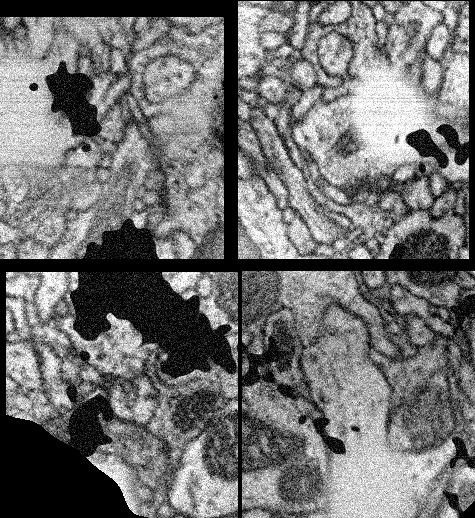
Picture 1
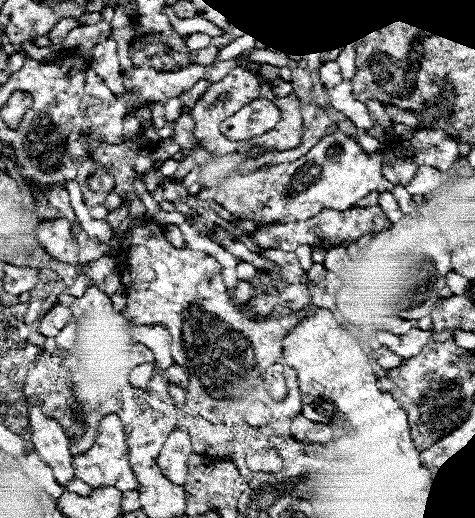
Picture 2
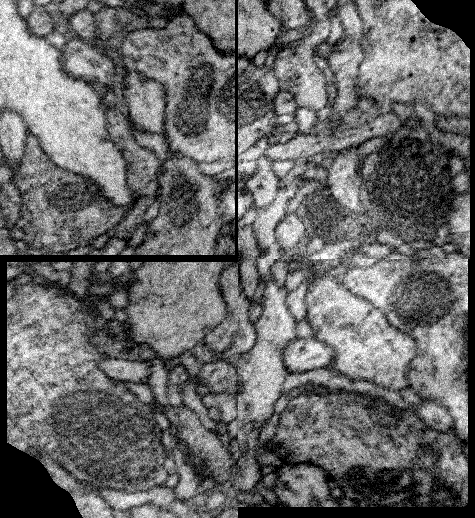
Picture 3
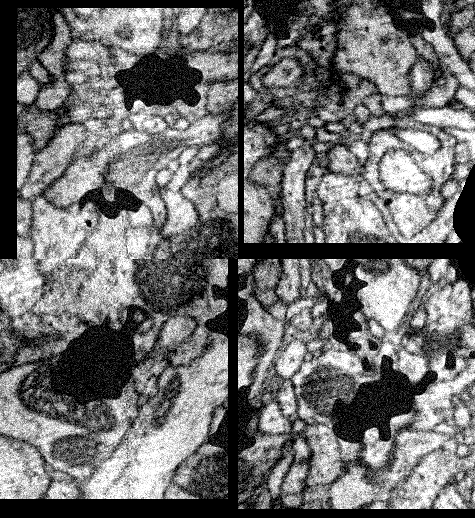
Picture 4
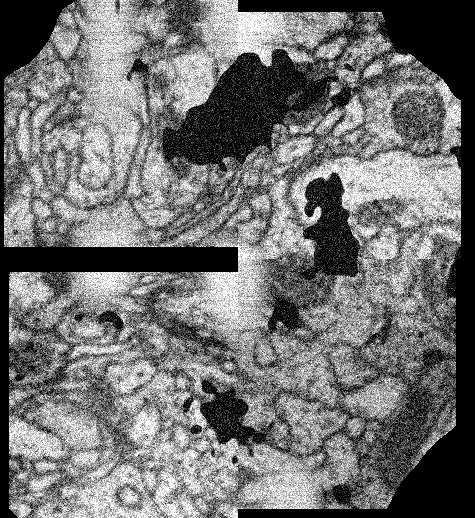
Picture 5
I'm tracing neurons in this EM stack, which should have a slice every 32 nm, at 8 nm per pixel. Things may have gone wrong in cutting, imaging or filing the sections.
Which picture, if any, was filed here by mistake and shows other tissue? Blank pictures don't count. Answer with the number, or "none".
3

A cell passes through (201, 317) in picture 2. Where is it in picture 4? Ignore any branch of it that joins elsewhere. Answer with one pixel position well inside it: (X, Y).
(186, 259)

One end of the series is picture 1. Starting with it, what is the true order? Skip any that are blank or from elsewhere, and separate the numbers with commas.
1, 4, 5, 2

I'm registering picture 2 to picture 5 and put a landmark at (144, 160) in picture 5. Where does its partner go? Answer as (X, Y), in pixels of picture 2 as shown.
(274, 163)

